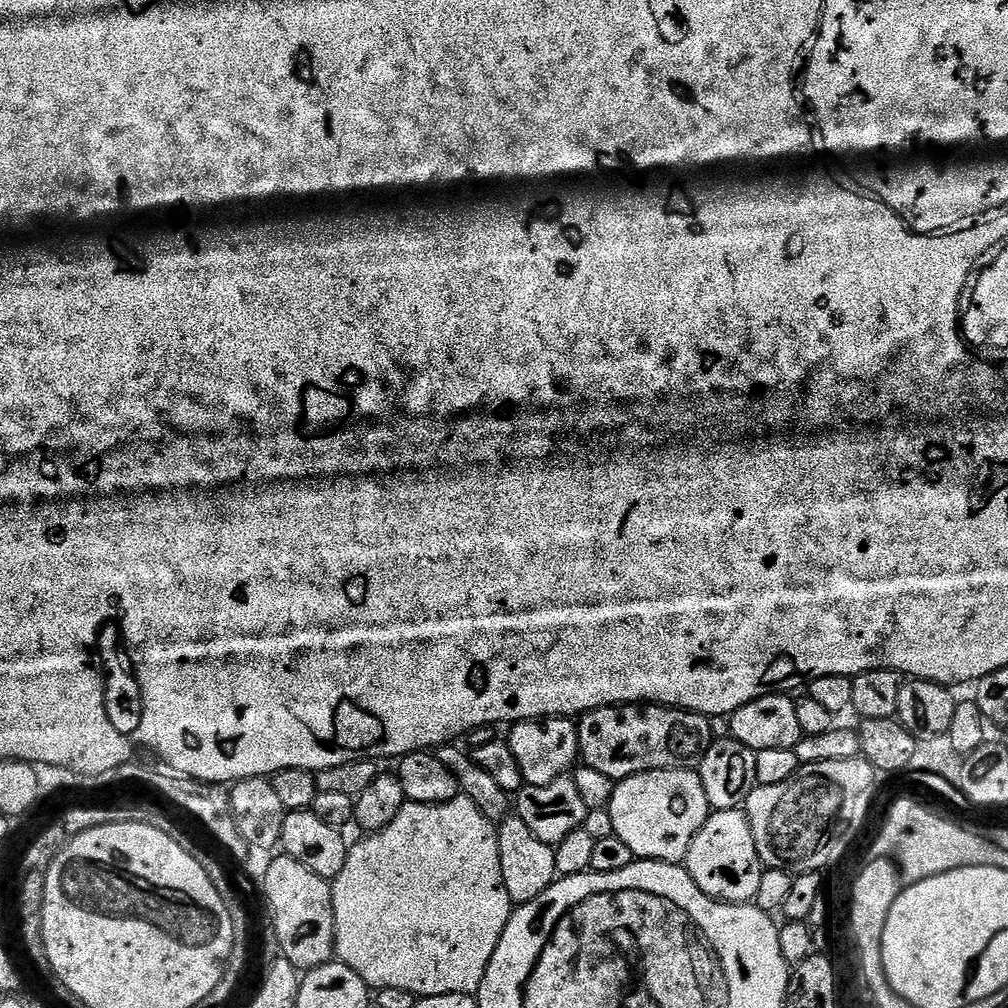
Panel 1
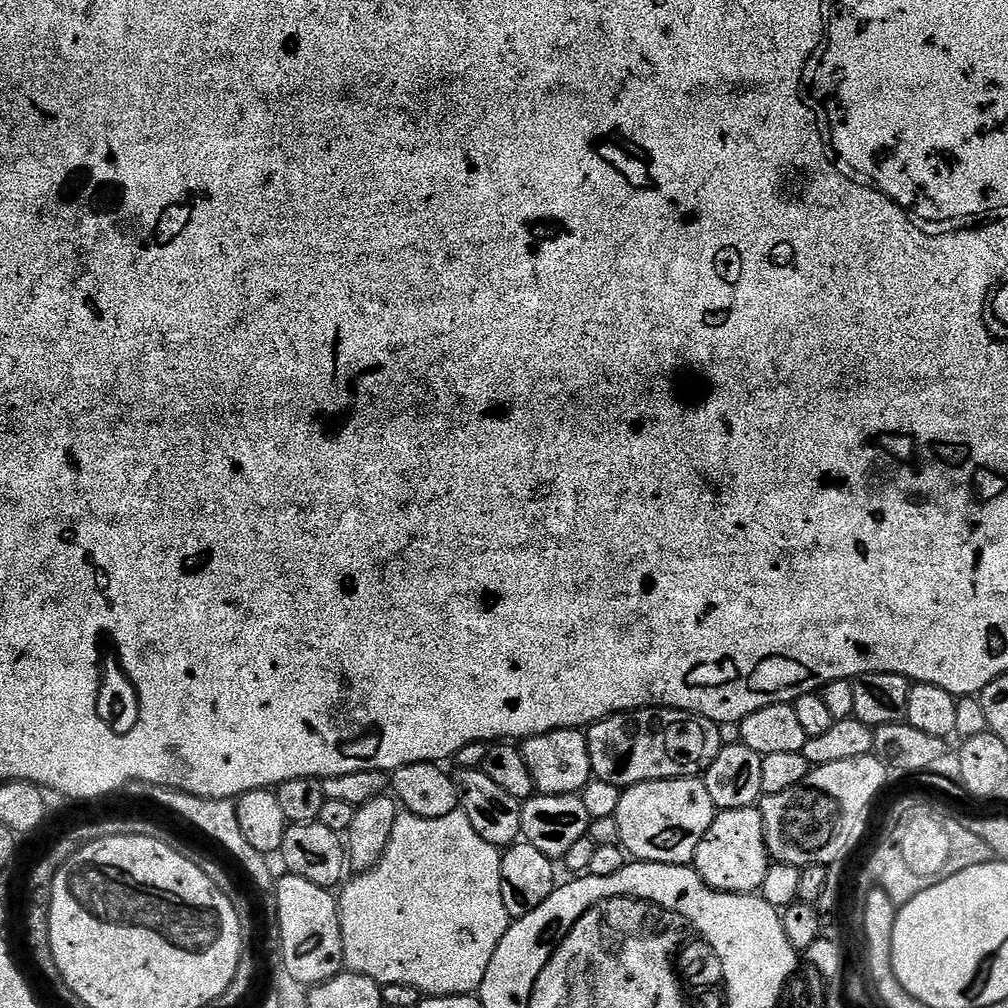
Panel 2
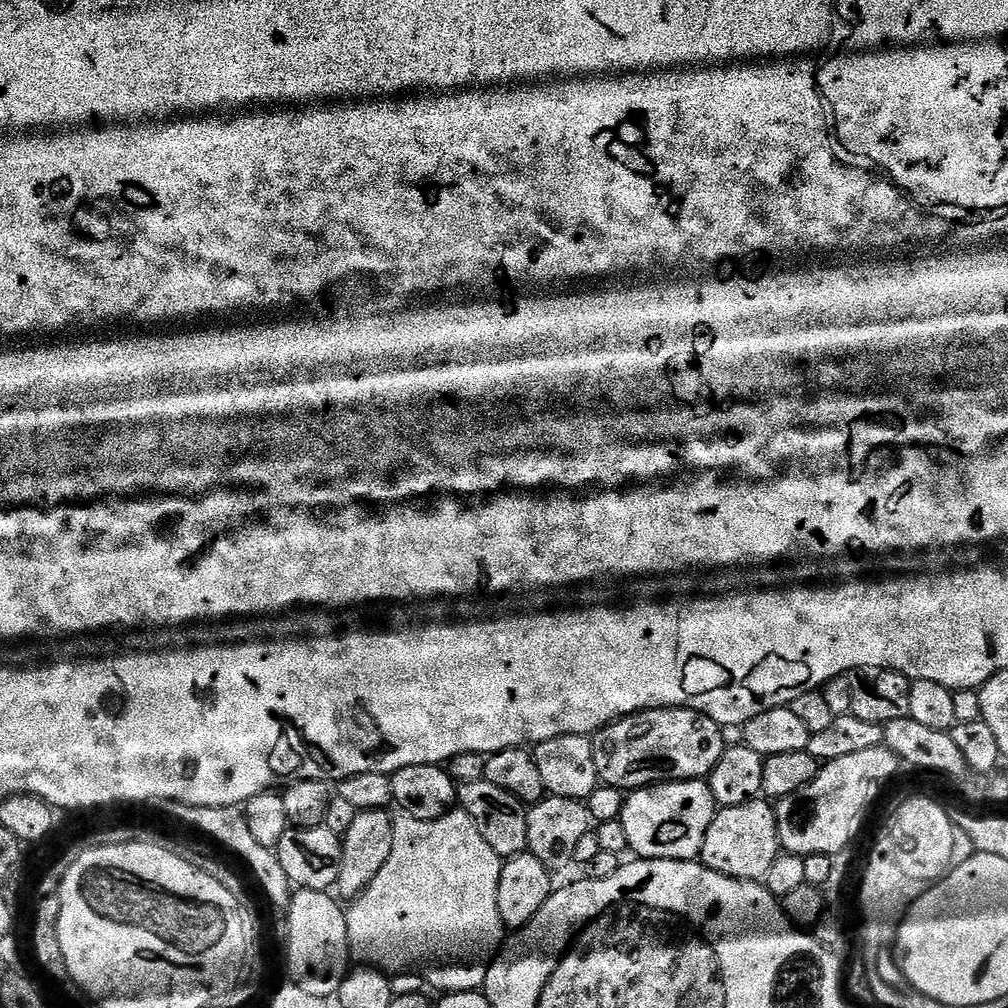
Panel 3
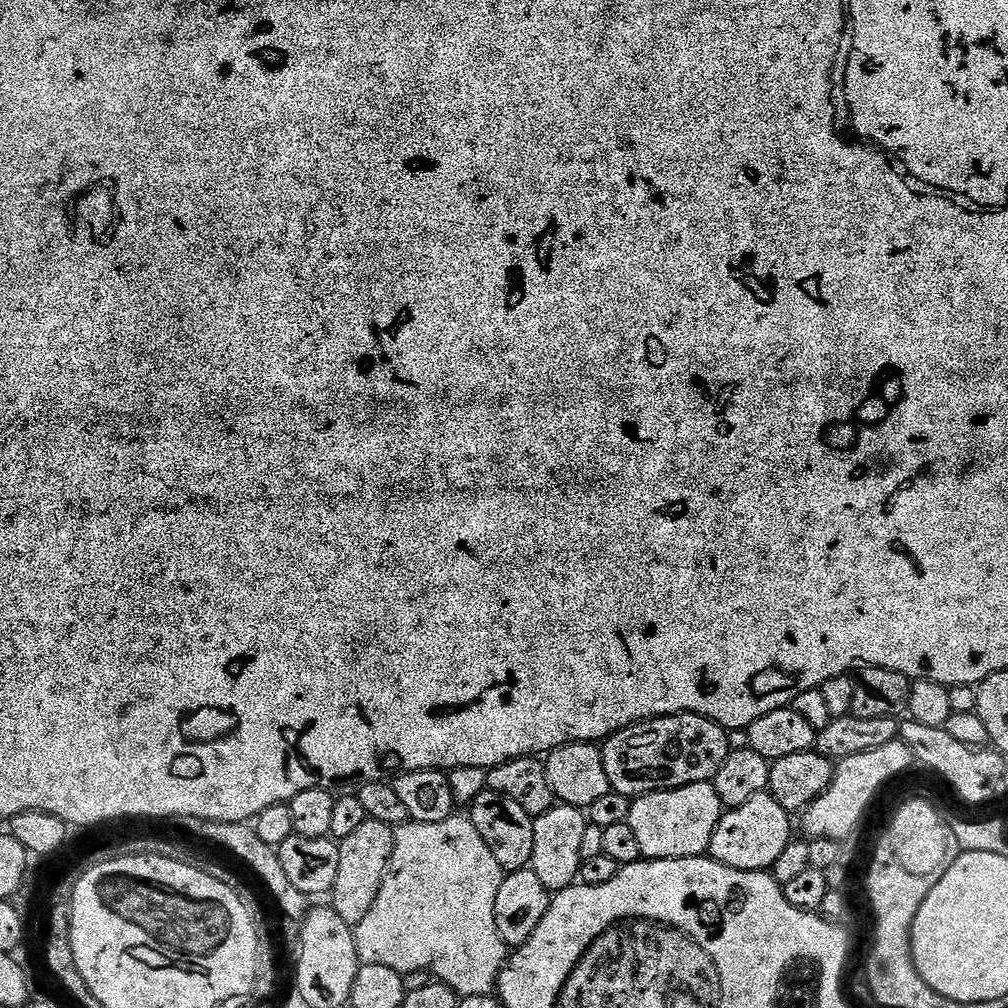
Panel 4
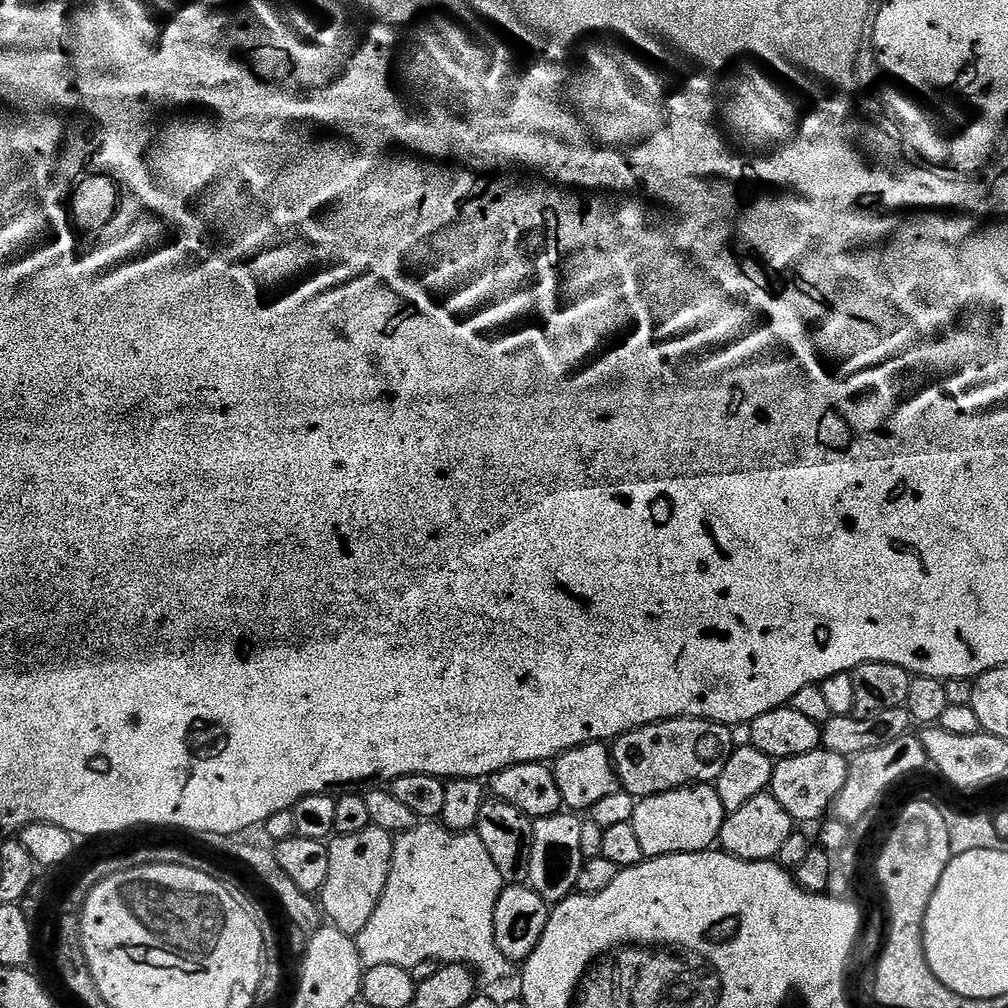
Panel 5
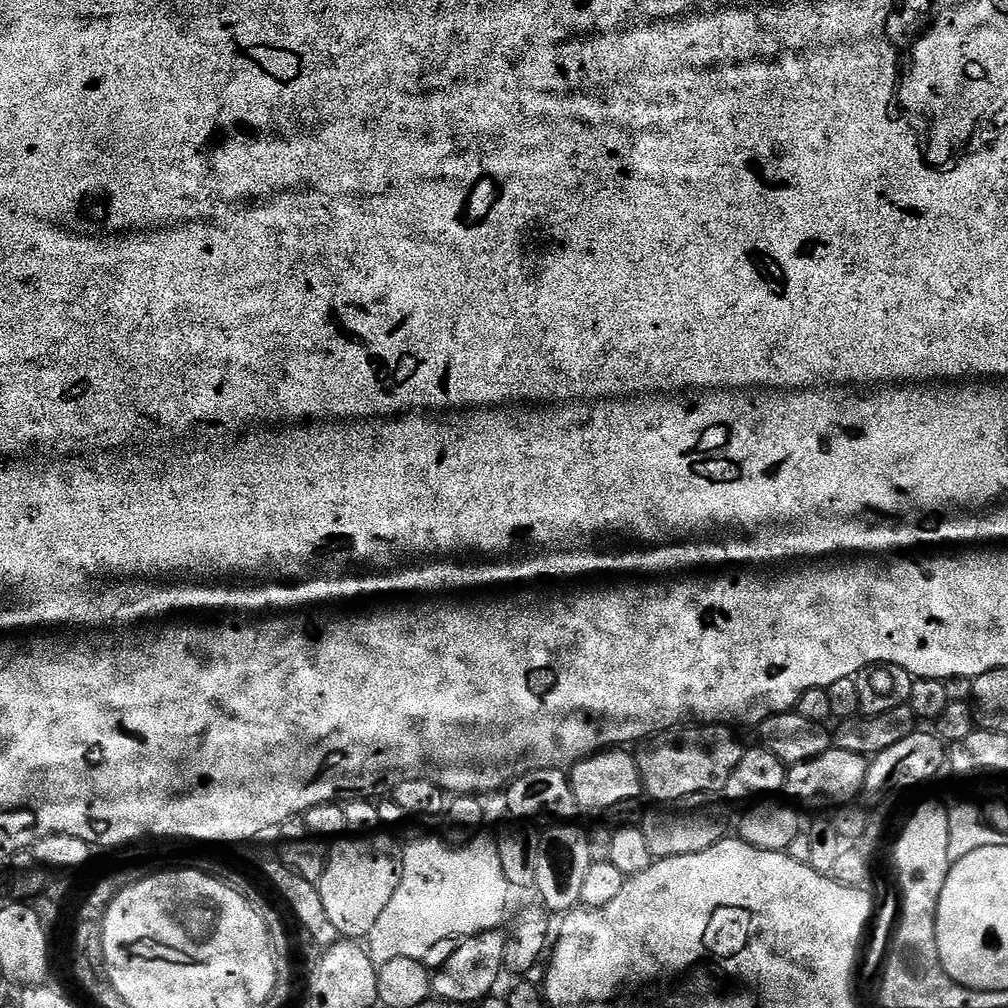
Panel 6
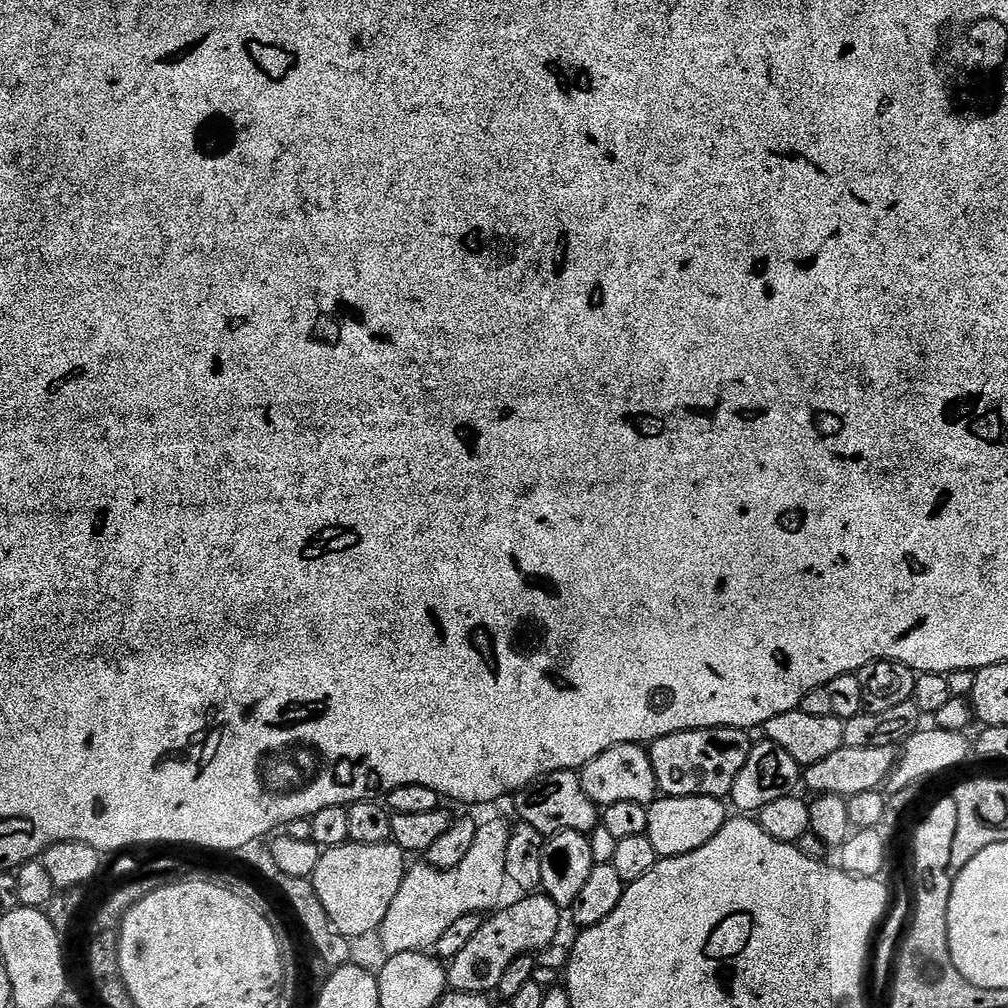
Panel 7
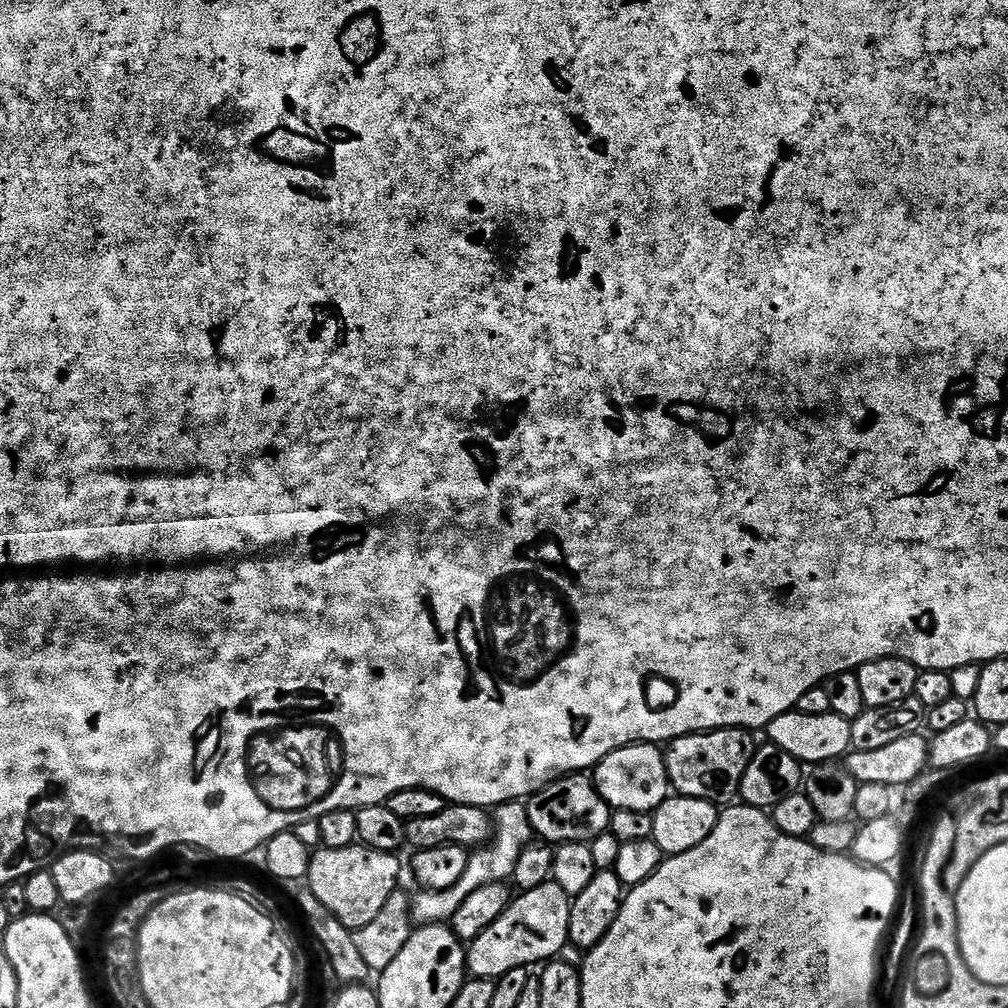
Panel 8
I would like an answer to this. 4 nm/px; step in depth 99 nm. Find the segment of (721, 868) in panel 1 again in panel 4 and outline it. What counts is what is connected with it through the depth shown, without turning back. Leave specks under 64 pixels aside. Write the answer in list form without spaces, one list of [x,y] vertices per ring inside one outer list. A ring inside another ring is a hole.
[[[766,791],[754,794],[744,805],[729,808],[721,815],[718,826],[710,838],[707,855],[734,870],[766,872],[772,870],[782,850],[794,840],[794,820],[790,813]]]

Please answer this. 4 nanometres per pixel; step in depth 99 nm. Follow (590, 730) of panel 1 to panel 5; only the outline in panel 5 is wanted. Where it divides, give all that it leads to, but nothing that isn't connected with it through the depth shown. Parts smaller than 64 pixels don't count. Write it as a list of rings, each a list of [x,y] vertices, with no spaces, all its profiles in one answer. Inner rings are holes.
[[[659,720],[657,724],[647,724],[616,737],[611,745],[612,765],[616,767],[619,787],[635,796],[657,796],[672,792],[676,788],[687,788],[693,784],[712,784],[722,774],[734,747],[733,729],[727,724],[715,724],[712,720]]]

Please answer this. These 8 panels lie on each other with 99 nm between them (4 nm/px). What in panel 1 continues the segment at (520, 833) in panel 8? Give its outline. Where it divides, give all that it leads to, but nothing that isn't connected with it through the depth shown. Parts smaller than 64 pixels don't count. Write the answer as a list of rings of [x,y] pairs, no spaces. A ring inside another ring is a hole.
[[[463,794],[455,796],[446,804],[414,804],[405,802],[402,810],[380,832],[363,837],[357,844],[348,849],[348,857],[342,870],[331,881],[332,910],[334,930],[336,931],[335,959],[344,964],[354,974],[358,974],[368,983],[369,989],[406,990],[417,998],[421,996],[437,996],[438,994],[473,995],[480,990],[482,978],[486,974],[486,966],[490,966],[490,958],[502,938],[508,919],[512,916],[514,905],[510,894],[506,894],[506,882],[502,878],[502,862],[500,861],[500,837],[495,823],[489,821],[476,806]]]

